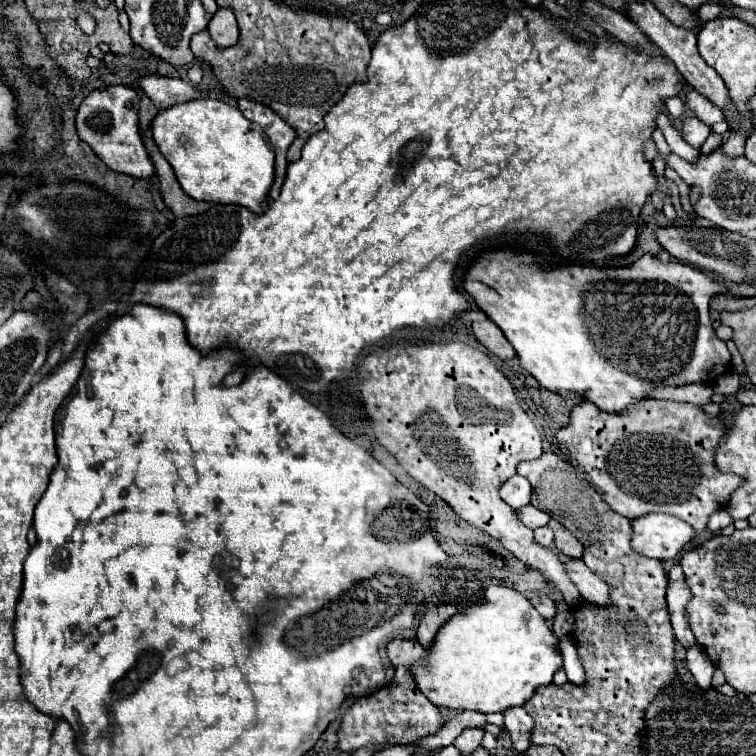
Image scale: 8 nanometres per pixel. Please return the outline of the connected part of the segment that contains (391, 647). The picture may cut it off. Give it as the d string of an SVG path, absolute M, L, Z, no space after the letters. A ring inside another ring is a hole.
M390 640L386 644L386 654L390 662L394 664L394 680L384 686L382 690L374 692L372 696L356 700L344 714L340 730L338 730L338 748L342 752L352 752L364 746L378 746L382 748L386 740L394 738L396 744L408 744L414 740L420 740L428 734L436 734L440 730L440 708L430 704L430 700L418 690L418 686L412 682L410 666L416 660L426 658L426 648L418 644L418 640Z

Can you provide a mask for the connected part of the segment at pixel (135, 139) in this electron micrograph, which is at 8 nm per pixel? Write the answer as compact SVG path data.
M108 86L106 90L90 92L76 114L76 130L80 140L90 144L96 156L114 172L122 172L134 178L150 178L154 174L152 160L138 130L138 100L140 94L130 86Z

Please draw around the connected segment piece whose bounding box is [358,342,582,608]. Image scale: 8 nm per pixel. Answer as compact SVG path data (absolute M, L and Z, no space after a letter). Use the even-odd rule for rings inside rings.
M448 342L448 344L394 344L390 348L380 348L372 354L368 354L360 364L358 364L358 386L360 386L360 394L362 394L362 402L368 410L368 416L372 420L372 428L374 428L374 436L376 440L398 460L398 464L414 478L418 480L422 486L426 486L428 490L432 490L436 496L440 496L444 502L450 504L450 508L466 522L470 522L472 526L488 532L492 538L496 538L506 550L510 550L518 560L522 560L526 566L532 566L534 570L542 572L544 578L548 578L560 592L562 592L562 598L568 602L568 606L576 606L582 602L582 598L578 596L578 590L574 588L574 584L570 584L570 578L566 576L566 568L564 568L564 562L558 554L554 554L550 548L542 548L538 544L534 544L534 534L530 528L526 528L520 520L518 520L518 514L516 510L512 510L498 494L498 488L510 478L516 474L516 464L518 462L524 462L524 460L534 460L542 454L542 436L538 432L538 428L534 426L534 422L526 416L526 412L520 408L518 400L516 400L516 394L514 394L514 388L512 384L508 382L508 378L492 364L492 360L488 358L488 354L464 344L464 342Z

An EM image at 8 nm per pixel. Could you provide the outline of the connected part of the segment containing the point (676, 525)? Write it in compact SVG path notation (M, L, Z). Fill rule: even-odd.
M648 514L632 520L632 538L630 544L634 552L656 558L656 560L672 560L684 544L694 538L694 530L668 514Z

